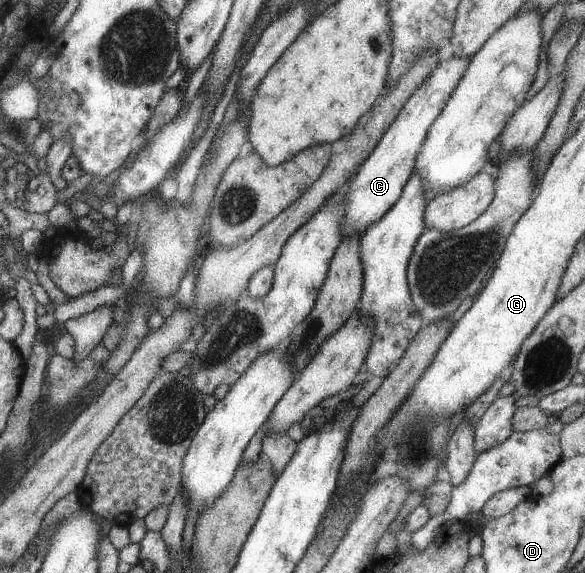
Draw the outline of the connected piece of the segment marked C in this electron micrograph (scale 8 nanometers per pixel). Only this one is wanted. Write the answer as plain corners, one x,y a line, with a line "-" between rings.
471,57
440,59
437,66
404,102
396,119
388,126
372,153
359,167
350,181
347,191
347,208
343,221
343,237
356,232
362,235
365,229
378,221
398,201
404,185
413,174
417,155
422,149
434,120
442,113
464,73
470,65

